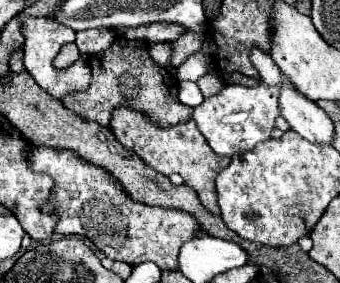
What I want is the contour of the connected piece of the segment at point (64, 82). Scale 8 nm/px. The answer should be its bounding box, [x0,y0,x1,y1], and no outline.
[23,18,91,100]

